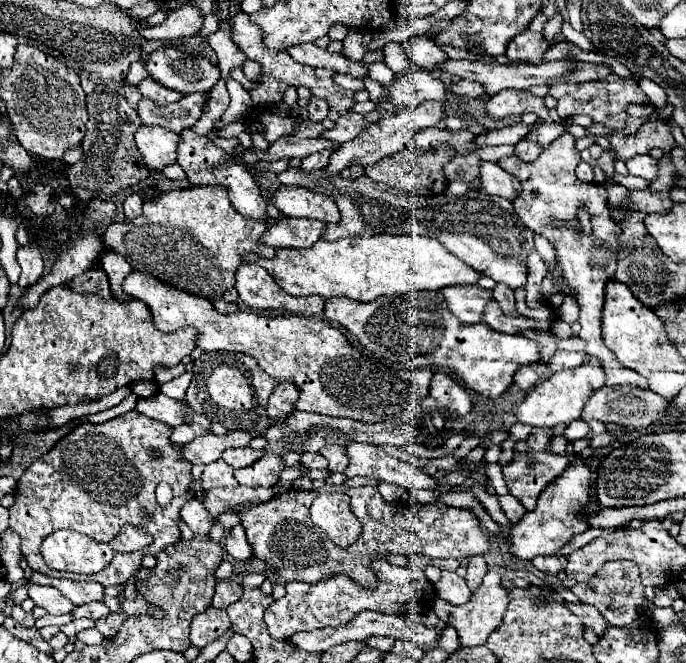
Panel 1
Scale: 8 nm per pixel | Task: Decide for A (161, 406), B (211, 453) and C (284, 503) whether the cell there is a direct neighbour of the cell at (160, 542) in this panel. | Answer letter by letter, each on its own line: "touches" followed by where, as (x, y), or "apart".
A: touches (152, 418)
B: touches (184, 457)
C: apart

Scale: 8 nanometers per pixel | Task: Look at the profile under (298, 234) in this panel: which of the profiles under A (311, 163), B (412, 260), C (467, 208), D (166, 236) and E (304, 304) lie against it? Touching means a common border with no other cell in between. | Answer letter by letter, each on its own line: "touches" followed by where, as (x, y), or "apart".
A: apart
B: touches (298, 248)
C: touches (324, 232)
D: touches (265, 244)
E: apart

